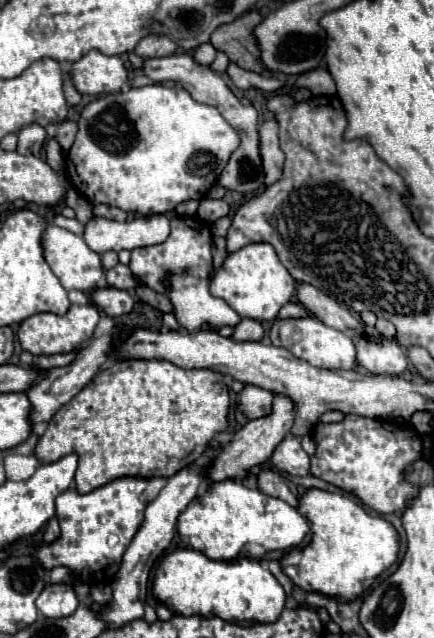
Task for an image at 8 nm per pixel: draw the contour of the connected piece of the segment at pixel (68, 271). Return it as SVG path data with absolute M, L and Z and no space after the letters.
M50 224L46 228L46 232L44 232L42 244L44 244L44 252L46 252L48 266L58 276L60 284L66 290L80 290L84 294L92 294L98 288L98 282L100 282L100 278L104 274L102 256L96 254L94 250L90 250L82 236L76 236L76 234L68 232L68 230L64 230L64 228L58 228L58 226Z

